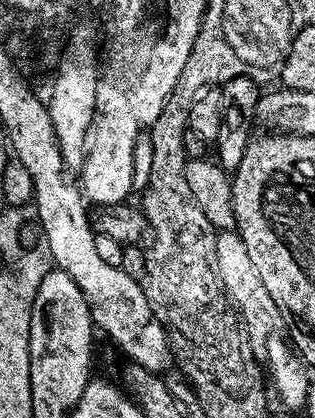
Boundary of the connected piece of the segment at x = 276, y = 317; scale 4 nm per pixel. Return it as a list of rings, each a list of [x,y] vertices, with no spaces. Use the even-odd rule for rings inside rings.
[[[222,230],[218,232],[214,262],[223,288],[226,289],[244,321],[253,351],[258,354],[265,353],[268,341],[277,333],[274,331],[282,324],[284,312],[272,298],[272,294],[268,294],[264,282],[260,282],[260,274],[248,254],[248,246],[244,246],[242,236],[238,231]]]

